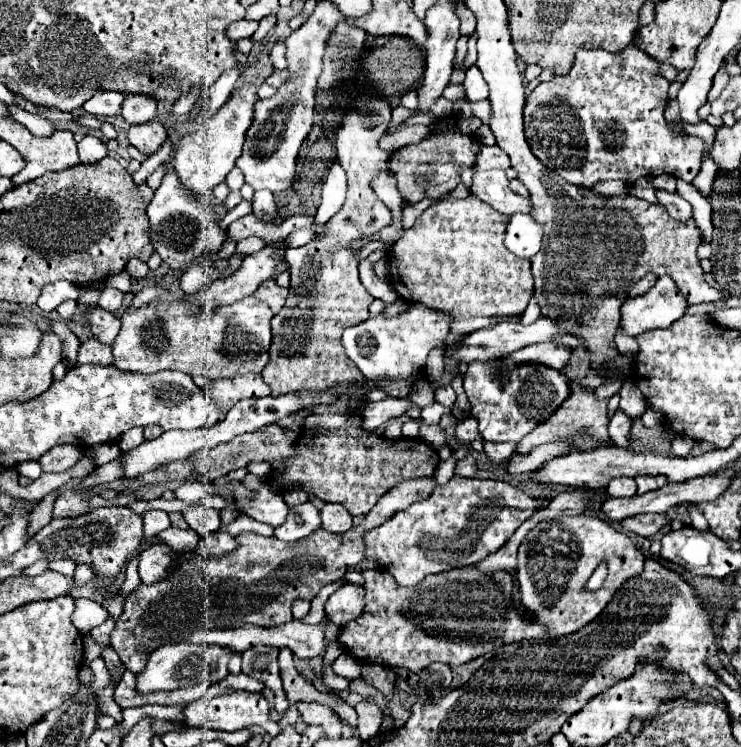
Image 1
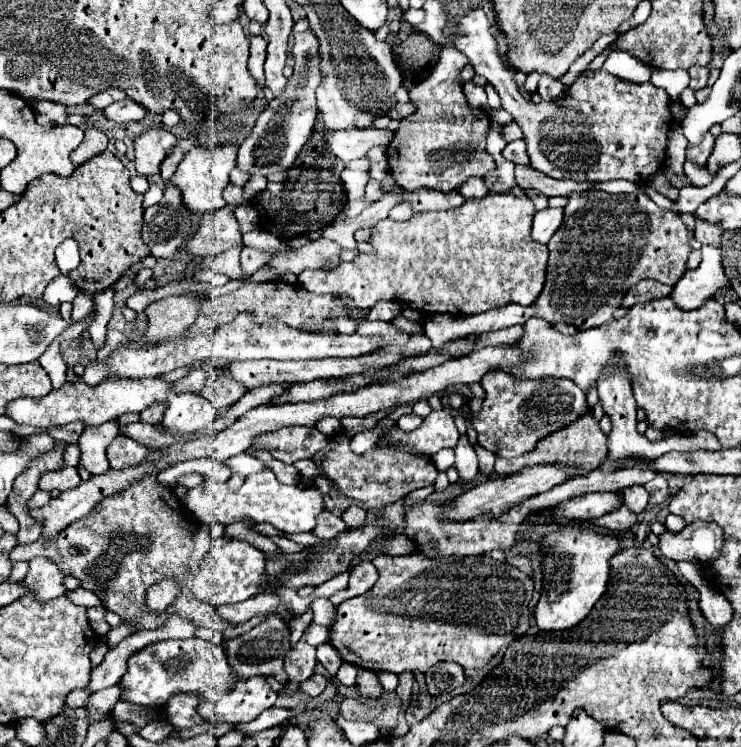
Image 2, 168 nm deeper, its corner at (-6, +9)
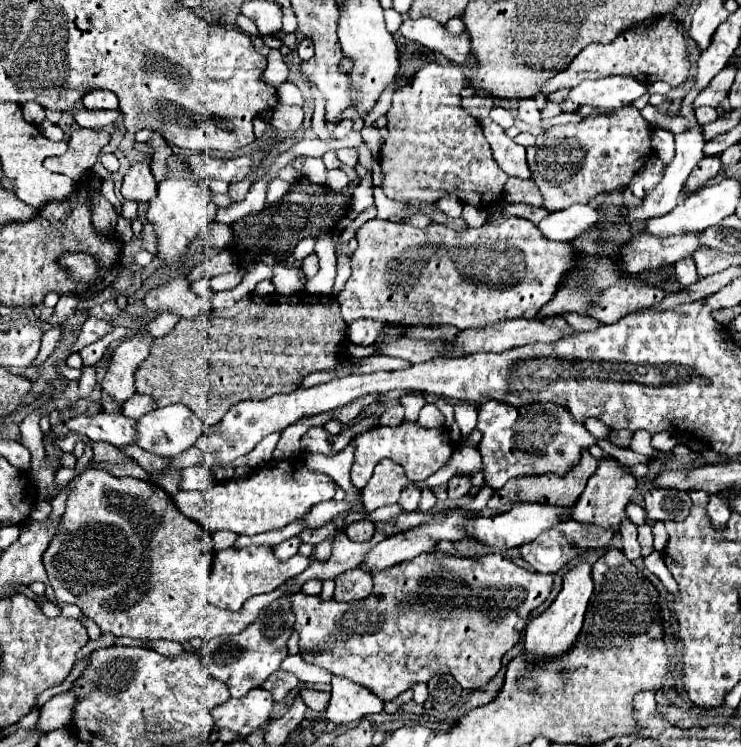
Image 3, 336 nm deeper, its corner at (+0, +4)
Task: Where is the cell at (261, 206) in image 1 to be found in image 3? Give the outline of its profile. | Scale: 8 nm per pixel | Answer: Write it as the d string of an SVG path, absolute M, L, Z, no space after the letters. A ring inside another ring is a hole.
M275 178L271 184L269 184L269 190L267 190L267 204L275 204L283 194L287 194L291 190L291 184L281 180L281 178Z

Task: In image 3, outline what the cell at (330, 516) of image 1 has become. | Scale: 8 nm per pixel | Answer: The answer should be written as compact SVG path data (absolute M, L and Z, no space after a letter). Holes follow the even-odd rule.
M359 520L359 522L353 522L345 528L345 534L353 540L353 542L365 542L373 536L375 528L373 528L373 522L369 520Z

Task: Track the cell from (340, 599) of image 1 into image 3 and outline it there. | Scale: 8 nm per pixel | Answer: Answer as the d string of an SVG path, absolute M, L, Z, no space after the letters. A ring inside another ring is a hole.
M353 568L335 578L335 602L351 602L351 600L361 600L369 596L373 590L371 574L363 568Z

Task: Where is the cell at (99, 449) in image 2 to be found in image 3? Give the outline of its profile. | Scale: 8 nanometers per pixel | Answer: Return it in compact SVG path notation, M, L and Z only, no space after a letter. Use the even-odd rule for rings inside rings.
M87 468L73 482L73 486L75 488L69 494L67 508L63 514L63 528L57 532L55 540L51 540L47 548L47 556L43 556L43 562L47 564L49 582L55 590L59 604L63 602L77 604L89 618L95 620L95 624L103 632L111 632L115 636L127 636L127 638L149 638L149 640L163 638L163 640L183 642L195 636L201 636L203 640L211 640L215 636L239 634L273 600L294 593L311 578L324 581L359 566L367 556L365 552L369 552L375 544L379 544L387 537L377 530L371 540L357 544L357 542L351 542L345 532L337 530L333 538L333 552L325 562L313 560L309 568L289 578L276 590L249 598L249 602L245 602L245 606L239 612L227 612L227 610L215 608L195 592L195 582L207 582L211 574L211 564L215 554L211 534L195 520L185 518L177 510L173 498L163 488L139 478L129 478L129 476L117 478L101 468Z

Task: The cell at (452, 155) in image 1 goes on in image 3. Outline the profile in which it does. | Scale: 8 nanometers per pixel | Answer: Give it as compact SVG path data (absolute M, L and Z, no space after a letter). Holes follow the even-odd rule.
M429 62L393 94L393 106L387 112L389 138L381 148L381 168L385 176L381 188L389 198L401 202L437 202L445 194L453 194L465 204L489 206L491 200L503 194L509 176L495 164L481 122L461 106L461 90L465 84L467 76L459 64Z

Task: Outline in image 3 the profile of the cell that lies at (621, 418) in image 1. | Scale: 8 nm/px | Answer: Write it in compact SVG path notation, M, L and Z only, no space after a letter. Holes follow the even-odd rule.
M659 432L659 434L653 434L653 438L651 438L651 446L661 452L669 452L675 444L677 444L677 438L669 432Z

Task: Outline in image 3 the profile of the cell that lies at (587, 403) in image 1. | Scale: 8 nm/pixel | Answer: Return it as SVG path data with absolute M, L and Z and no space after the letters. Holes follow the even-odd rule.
M583 450L579 462L575 466L571 466L571 470L565 474L565 476L559 476L559 474L535 474L535 476L515 476L511 478L505 488L493 492L491 500L487 502L489 508L495 508L495 510L503 510L505 512L505 504L509 500L517 500L517 502L531 502L531 500L547 500L549 504L559 504L559 506L567 506L567 504L573 504L579 500L585 484L587 484L587 478L597 470L597 460L595 456L591 456L589 450Z

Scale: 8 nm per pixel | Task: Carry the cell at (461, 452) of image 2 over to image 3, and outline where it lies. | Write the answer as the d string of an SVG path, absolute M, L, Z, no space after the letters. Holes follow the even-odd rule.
M455 474L451 480L449 480L449 498L451 500L457 500L457 498L463 498L465 494L469 494L469 490L473 488L471 484L471 474Z

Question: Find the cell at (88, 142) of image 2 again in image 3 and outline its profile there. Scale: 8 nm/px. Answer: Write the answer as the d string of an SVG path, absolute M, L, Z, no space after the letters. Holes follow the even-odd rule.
M79 128L69 138L69 148L63 156L47 158L45 168L51 172L65 174L75 182L81 180L97 162L101 148L109 142L109 134L103 130Z

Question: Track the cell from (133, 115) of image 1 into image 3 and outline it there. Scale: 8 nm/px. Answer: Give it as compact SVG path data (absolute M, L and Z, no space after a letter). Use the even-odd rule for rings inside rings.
M79 110L75 114L75 122L83 128L103 128L107 124L115 124L121 116L119 110Z

